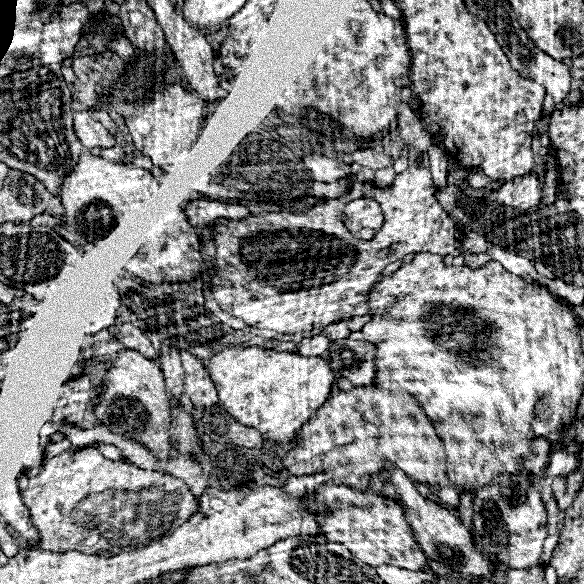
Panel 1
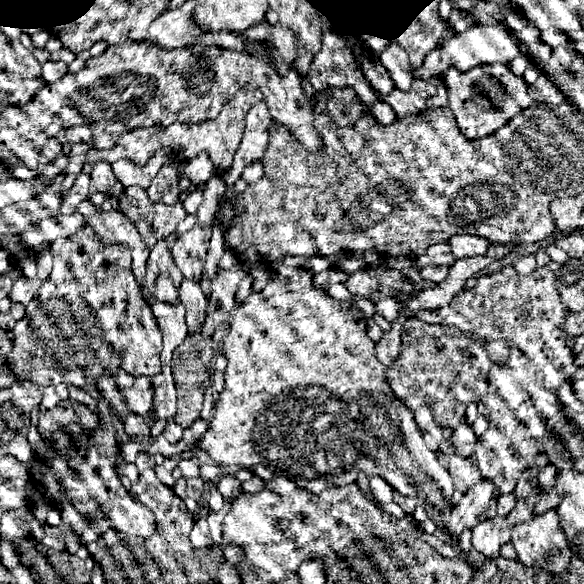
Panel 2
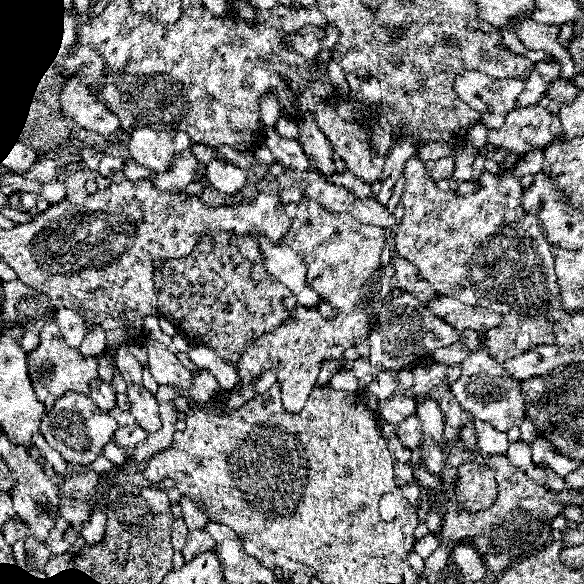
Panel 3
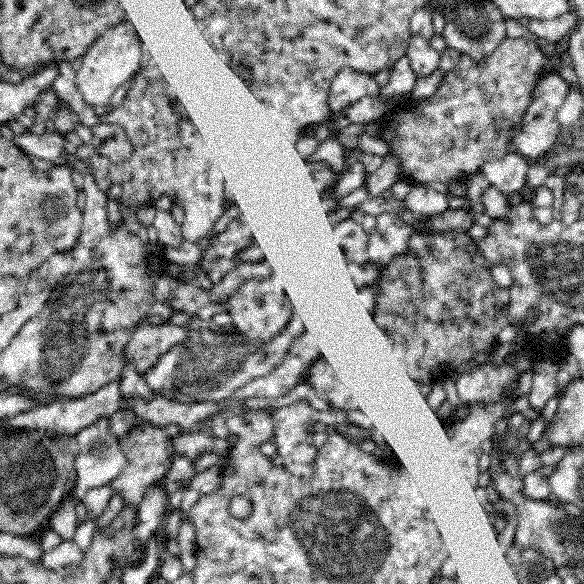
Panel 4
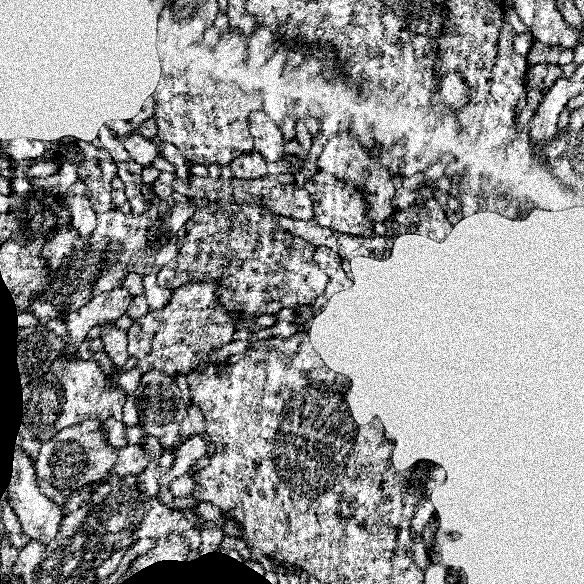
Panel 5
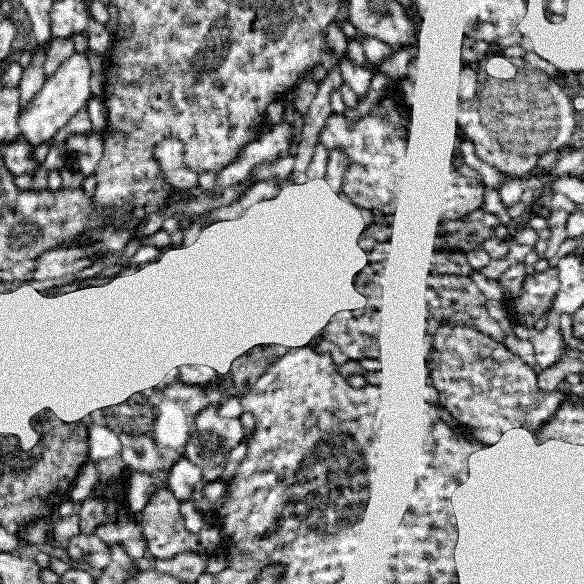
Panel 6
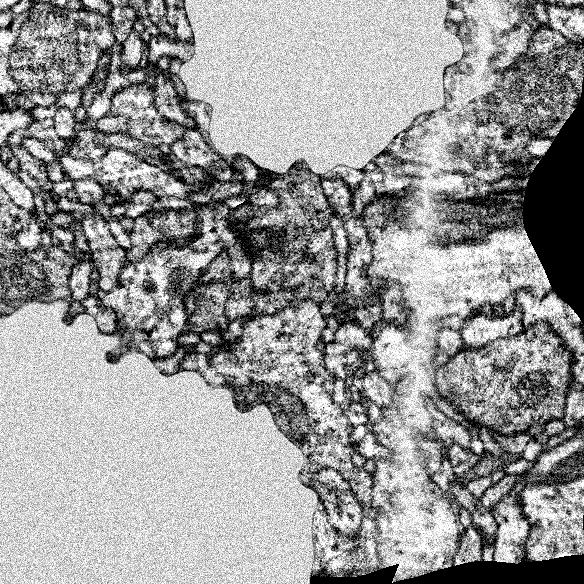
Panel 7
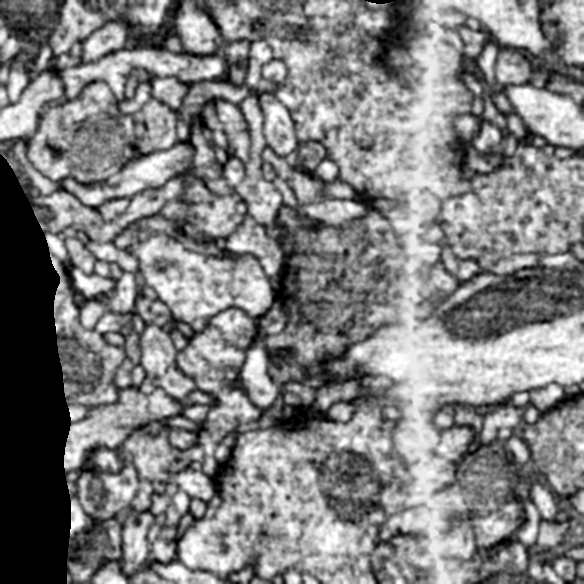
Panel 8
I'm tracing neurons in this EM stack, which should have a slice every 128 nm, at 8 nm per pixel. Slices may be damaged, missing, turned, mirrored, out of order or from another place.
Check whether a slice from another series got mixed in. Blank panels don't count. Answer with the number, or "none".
1

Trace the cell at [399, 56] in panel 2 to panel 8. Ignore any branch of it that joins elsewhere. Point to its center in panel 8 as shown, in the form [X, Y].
[153, 171]

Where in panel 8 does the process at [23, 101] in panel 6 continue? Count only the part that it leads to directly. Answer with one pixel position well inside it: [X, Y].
[510, 69]

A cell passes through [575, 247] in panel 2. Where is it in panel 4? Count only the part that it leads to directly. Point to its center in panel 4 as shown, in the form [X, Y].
[553, 182]

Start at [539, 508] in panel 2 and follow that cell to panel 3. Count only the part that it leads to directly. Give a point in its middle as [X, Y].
[101, 395]

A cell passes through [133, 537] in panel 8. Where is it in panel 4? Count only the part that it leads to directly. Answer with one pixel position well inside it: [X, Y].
[536, 485]

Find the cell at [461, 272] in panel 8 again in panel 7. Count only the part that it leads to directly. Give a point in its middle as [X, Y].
[387, 184]

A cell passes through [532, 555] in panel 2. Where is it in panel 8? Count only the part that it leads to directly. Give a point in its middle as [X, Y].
[101, 496]

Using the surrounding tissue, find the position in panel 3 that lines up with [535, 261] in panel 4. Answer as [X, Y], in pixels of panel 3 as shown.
[120, 232]

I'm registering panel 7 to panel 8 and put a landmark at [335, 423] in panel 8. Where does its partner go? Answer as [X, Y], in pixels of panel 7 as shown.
[255, 351]

